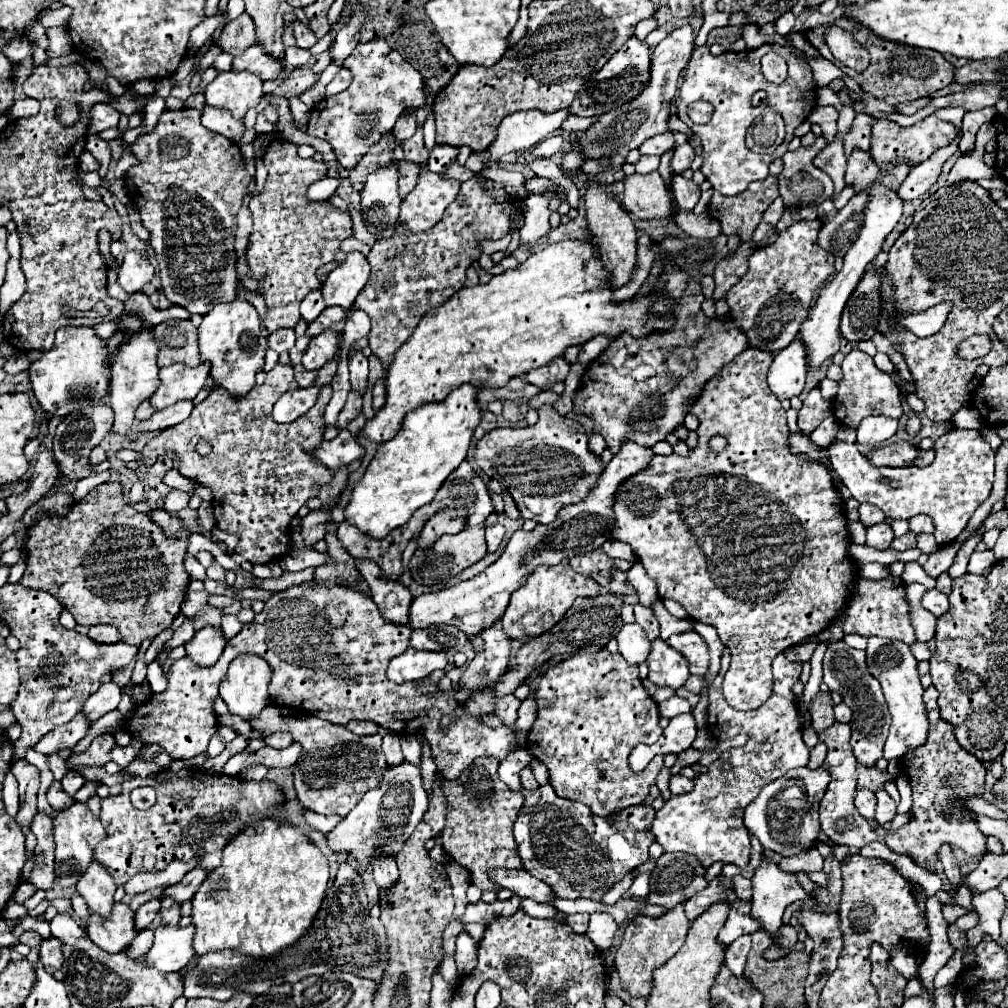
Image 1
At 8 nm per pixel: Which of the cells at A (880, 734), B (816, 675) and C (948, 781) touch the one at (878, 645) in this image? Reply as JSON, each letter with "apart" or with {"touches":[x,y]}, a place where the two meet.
{"A":{"touches":[884,699]},"B":"apart","C":{"touches":[927,727]}}

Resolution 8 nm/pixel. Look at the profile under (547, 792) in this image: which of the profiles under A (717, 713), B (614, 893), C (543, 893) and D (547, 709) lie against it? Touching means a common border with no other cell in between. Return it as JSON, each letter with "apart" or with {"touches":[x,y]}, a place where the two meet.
{"A":{"touches":[651,826]},"B":{"touches":[615,883]},"C":{"touches":[541,880]},"D":{"touches":[587,805]}}

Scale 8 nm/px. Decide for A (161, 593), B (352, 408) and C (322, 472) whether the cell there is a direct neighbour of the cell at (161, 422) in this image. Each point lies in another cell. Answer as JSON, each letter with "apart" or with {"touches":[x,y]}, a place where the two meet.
{"A":"apart","B":"apart","C":{"touches":[178,422]}}

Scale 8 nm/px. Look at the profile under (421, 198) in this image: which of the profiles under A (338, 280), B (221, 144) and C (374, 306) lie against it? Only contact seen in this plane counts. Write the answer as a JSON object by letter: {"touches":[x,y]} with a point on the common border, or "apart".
{"A":"apart","B":"apart","C":{"touches":[442,214]}}

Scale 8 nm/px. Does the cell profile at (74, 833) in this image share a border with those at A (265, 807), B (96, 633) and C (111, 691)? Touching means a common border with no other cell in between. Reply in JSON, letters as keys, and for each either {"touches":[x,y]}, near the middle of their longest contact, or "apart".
{"A":{"touches":[99,841]},"B":"apart","C":"apart"}

